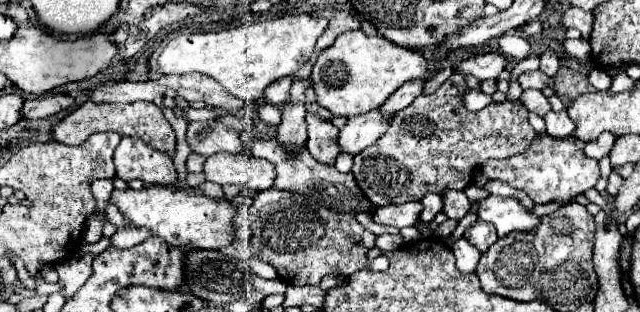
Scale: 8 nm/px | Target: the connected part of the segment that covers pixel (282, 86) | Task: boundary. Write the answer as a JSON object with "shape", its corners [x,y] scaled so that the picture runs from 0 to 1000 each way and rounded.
{"shape":[[[444,250],[444,256],[425,263],[425,269],[413,288],[416,327],[422,327],[422,333],[428,333],[428,340],[447,333],[447,321],[453,314],[453,269],[456,269],[456,250]]]}

